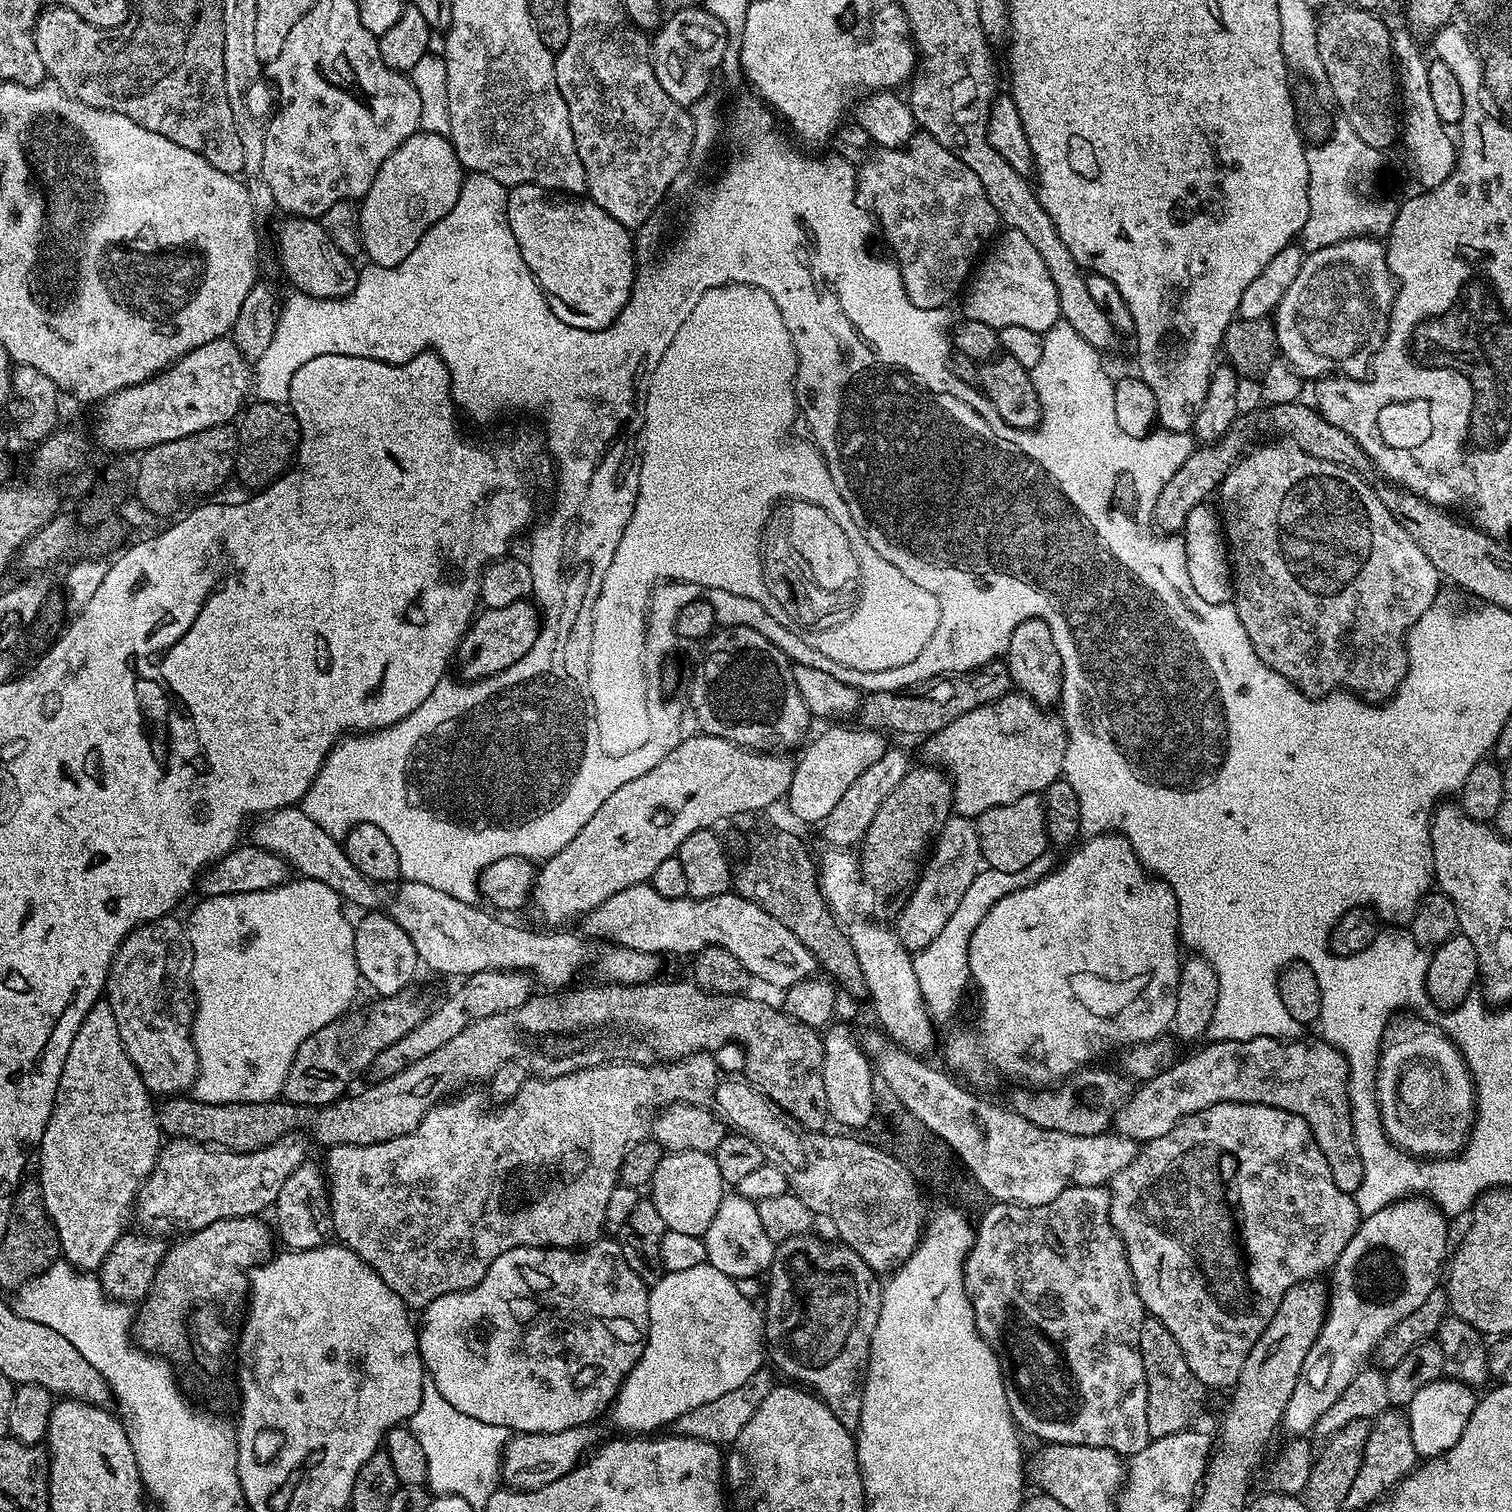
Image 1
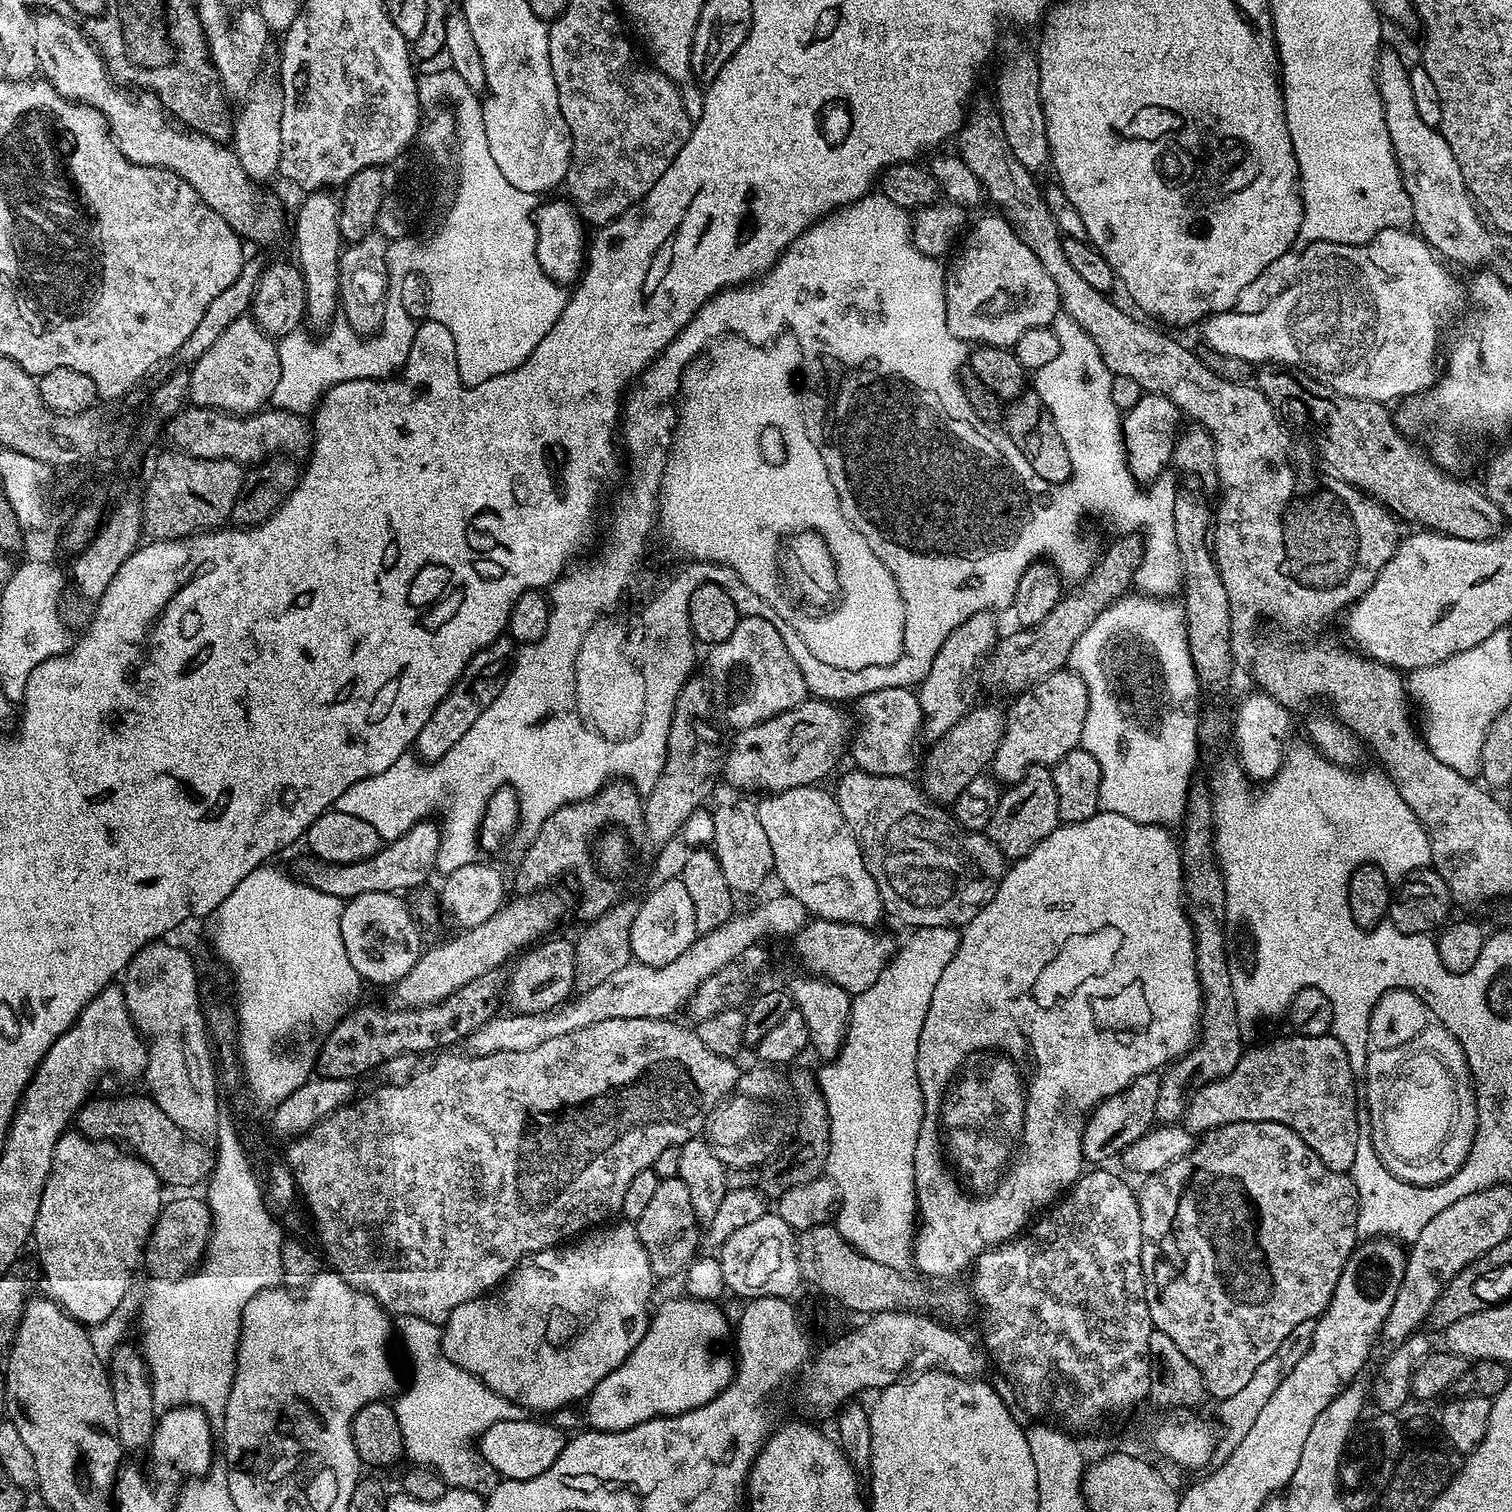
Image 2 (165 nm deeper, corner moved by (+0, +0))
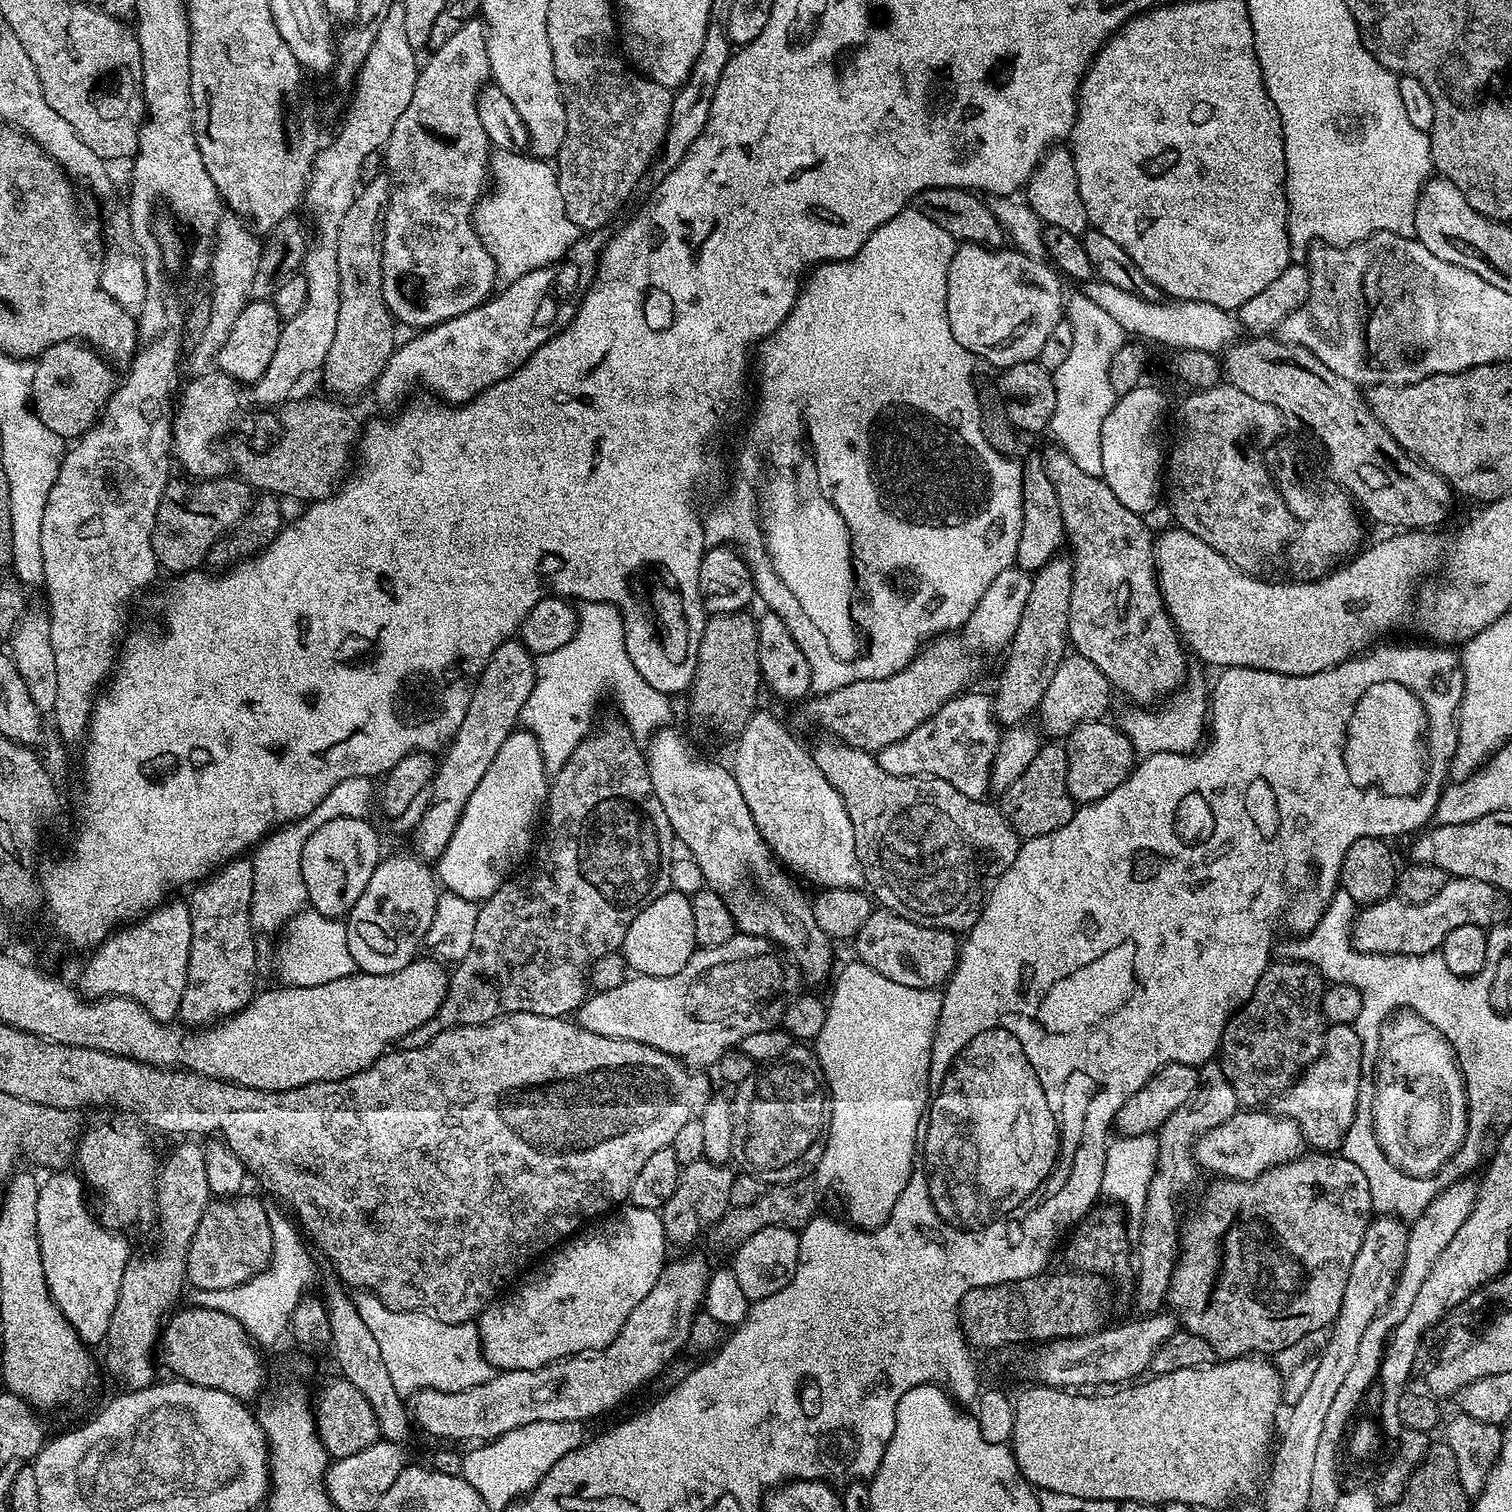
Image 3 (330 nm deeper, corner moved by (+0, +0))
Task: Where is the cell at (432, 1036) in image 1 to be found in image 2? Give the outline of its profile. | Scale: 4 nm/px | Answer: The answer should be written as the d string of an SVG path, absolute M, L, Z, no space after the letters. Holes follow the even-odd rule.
M560 938L545 939L530 949L527 949L516 961L509 980L506 980L506 1000L508 1000L515 1013L542 1013L551 1012L562 1006L572 995L576 980L576 950L573 941Z

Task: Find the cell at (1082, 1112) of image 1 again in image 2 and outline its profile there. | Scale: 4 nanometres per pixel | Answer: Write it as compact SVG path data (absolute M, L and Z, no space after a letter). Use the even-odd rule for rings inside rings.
M1157 1073L1142 1074L1126 1090L1114 1094L1110 1098L1092 1110L1092 1115L1084 1124L1084 1137L1082 1138L1082 1150L1084 1159L1089 1165L1104 1166L1119 1157L1138 1138L1142 1138L1147 1132L1151 1132L1156 1124L1154 1106L1158 1106L1158 1090L1160 1089L1160 1076Z

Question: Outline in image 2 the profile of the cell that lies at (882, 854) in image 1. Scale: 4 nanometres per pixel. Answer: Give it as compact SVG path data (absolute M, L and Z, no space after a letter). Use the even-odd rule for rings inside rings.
M984 704L981 708L972 706L964 717L951 726L942 738L933 743L928 758L923 759L924 780L922 787L933 800L948 806L958 798L962 790L978 778L991 765L996 757L998 746L1004 737L1005 709L995 708L992 704Z

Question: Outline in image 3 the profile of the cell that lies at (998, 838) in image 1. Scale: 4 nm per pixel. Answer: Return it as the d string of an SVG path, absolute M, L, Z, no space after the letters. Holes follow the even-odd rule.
M1060 742L1041 743L1038 754L1034 754L1034 762L1026 766L1020 778L1015 779L1010 787L999 797L998 807L1010 822L1016 835L1029 840L1042 834L1050 834L1058 830L1058 826L1066 826L1078 807L1066 786L1066 770L1068 769L1068 749Z

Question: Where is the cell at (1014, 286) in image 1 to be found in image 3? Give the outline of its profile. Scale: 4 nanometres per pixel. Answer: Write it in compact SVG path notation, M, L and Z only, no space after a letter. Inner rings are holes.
M971 242L961 243L955 254L952 255L952 261L948 267L948 277L946 278L946 314L950 322L950 330L954 334L958 346L962 346L966 351L971 352L973 357L980 359L981 356L986 363L993 364L996 370L1009 368L1018 362L1037 359L1042 350L1042 345L1050 334L1050 330L1054 330L1054 326L1058 326L1058 322L1066 312L1066 292L1060 289L1060 283L1062 283L1062 280L1055 267L1049 266L1043 259L1027 256L1027 254L1013 250L1008 246L989 246Z

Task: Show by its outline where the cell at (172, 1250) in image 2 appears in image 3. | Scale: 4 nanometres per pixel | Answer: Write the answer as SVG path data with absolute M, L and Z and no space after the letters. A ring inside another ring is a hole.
M246 1196L235 1202L228 1198L213 1199L194 1230L184 1270L187 1283L200 1288L201 1293L230 1290L245 1284L263 1272L272 1260L268 1208L262 1201Z

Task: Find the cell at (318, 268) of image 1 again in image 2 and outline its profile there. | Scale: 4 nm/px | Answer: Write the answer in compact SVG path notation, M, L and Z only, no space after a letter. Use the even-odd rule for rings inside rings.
M40 12L37 17L32 26L32 41L39 75L66 99L99 112L108 124L112 141L131 164L164 168L181 176L194 186L200 201L210 206L210 210L222 217L245 241L272 244L283 238L283 210L268 196L256 197L257 185L242 170L242 162L238 162L231 147L173 122L152 92L144 90L134 94L138 96L131 96L131 91L117 86L108 75L108 67L96 45L71 24L71 19L53 12Z

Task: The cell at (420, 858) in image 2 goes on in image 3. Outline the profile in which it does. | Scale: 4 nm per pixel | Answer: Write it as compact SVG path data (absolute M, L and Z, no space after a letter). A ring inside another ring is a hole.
M519 639L503 640L476 681L466 718L462 718L462 726L458 726L456 736L447 745L444 761L439 761L432 779L432 803L411 833L410 839L419 859L439 861L450 838L454 838L462 810L466 810L466 802L470 802L470 794L474 794L474 786L478 786L478 782L482 782L482 774L490 770L490 762L494 762L494 754L502 750L502 742L506 742L510 733L517 731L520 711L526 706L535 685L536 660L533 654Z

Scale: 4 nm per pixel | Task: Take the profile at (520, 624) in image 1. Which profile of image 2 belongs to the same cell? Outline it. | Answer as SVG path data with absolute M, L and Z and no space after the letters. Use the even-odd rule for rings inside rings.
M508 636L500 637L491 646L484 648L464 668L462 676L456 681L455 686L448 691L446 698L440 700L429 722L419 731L419 736L414 745L417 755L427 763L437 763L445 756L447 750L457 744L482 710L488 709L494 698L501 693L504 677L511 665L512 655L516 644Z

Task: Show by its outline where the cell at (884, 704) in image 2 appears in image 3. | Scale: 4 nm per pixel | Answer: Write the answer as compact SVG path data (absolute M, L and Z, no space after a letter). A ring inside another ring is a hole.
M965 691L955 700L947 700L906 738L875 753L878 766L895 776L937 776L954 786L966 798L983 800L989 795L991 766L1000 745L1001 725L996 719L991 695Z

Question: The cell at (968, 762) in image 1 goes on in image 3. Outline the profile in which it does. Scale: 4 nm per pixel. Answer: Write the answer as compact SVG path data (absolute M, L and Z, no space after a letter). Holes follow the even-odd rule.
M1065 655L1063 662L1054 670L1054 678L1050 678L1050 686L1042 694L1042 702L1038 709L1038 717L1044 723L1043 731L1049 732L1052 738L1067 738L1079 724L1087 720L1103 720L1109 714L1114 688L1109 684L1106 674L1094 666L1084 656Z

